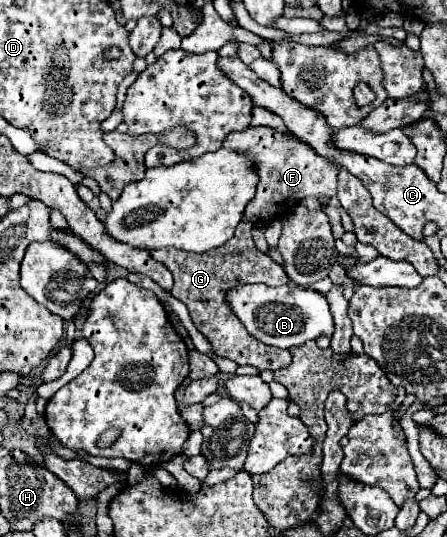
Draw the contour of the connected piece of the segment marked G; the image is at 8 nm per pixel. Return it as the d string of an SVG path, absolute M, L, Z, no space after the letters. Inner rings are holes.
M242 221L230 241L226 245L220 245L218 249L210 249L210 253L182 253L180 249L150 249L150 255L162 263L172 275L174 275L174 289L172 295L180 299L198 327L198 331L208 339L212 345L212 351L218 357L232 359L234 363L250 365L260 371L270 369L282 369L288 367L292 361L292 355L284 349L262 345L258 339L250 337L244 325L230 313L230 307L226 305L226 291L238 284L264 283L277 287L290 281L284 269L274 263L266 253L258 251L252 241L252 223Z

